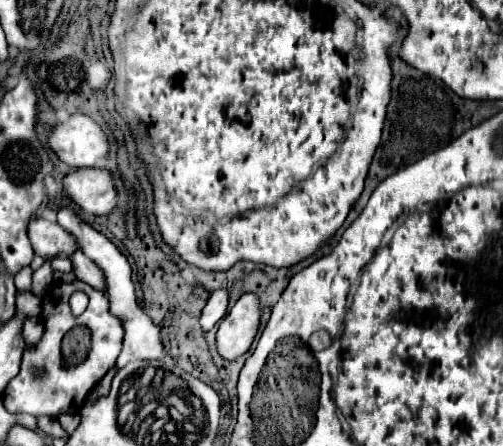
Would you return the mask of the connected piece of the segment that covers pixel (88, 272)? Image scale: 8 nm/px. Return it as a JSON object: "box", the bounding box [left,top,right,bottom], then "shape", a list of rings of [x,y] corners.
{"box":[71,250,105,290],"shape":[[[75,250],[71,256],[71,266],[73,266],[73,272],[75,276],[81,280],[81,282],[87,282],[91,284],[93,288],[97,290],[105,290],[105,280],[103,280],[103,272],[81,252],[81,250]]]}

